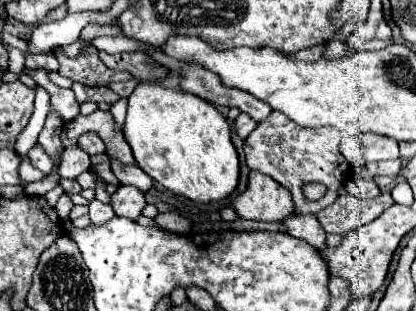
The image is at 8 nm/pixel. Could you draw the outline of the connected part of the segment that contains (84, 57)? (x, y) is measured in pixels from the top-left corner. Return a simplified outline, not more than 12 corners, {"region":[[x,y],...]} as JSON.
{"region":[[98,49],[78,59],[56,55],[58,73],[86,87],[128,81],[130,75],[102,65]]}

